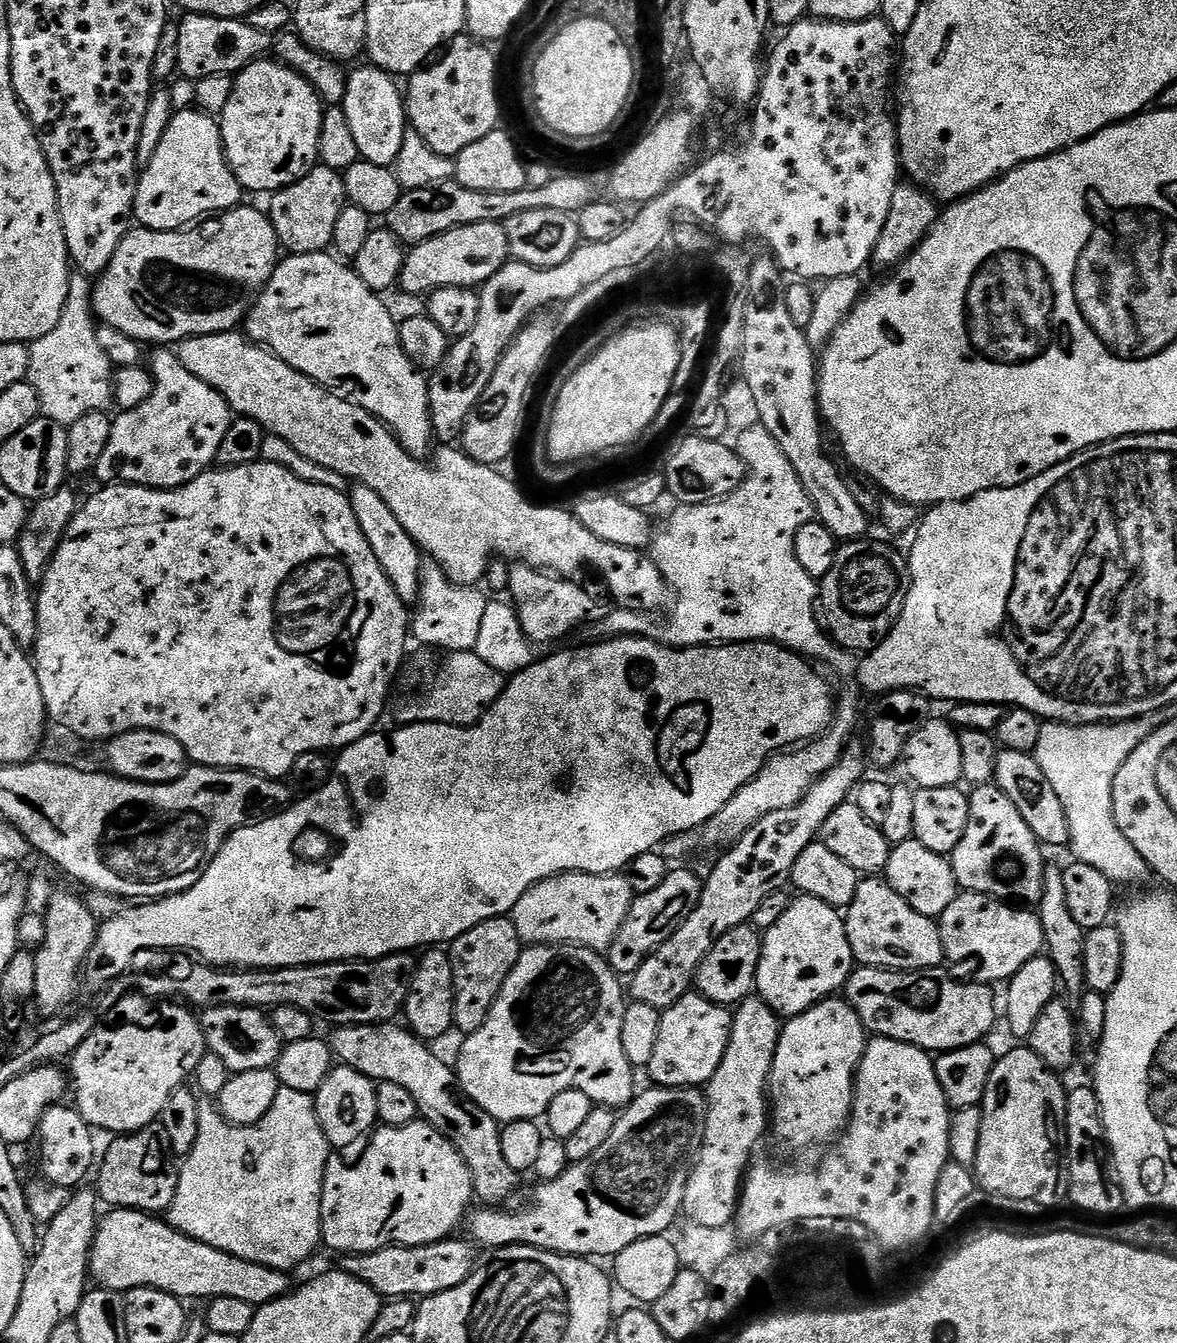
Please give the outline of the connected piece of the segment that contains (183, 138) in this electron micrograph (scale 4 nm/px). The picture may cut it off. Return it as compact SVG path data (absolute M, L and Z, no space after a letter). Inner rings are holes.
M199 110L191 111L173 111L172 120L166 126L162 143L158 145L154 158L150 158L150 162L143 165L139 173L136 181L134 220L141 228L149 228L155 232L179 232L241 203L242 187L224 154L223 134L220 132L217 117L207 116Z

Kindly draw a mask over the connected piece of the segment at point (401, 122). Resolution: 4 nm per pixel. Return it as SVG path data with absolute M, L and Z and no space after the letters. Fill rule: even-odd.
M367 66L368 68L360 68L357 72L354 70L348 72L348 85L346 86L346 98L343 102L344 113L346 114L347 120L350 122L350 130L354 133L354 138L356 139L356 144L358 150L360 151L361 160L366 162L374 162L374 166L386 166L387 168L392 168L395 165L396 159L398 158L398 150L402 150L402 138L409 132L410 125L408 122L408 113L406 111L406 96L400 88L395 84L397 81L394 79L393 73L385 72L384 69L375 66Z

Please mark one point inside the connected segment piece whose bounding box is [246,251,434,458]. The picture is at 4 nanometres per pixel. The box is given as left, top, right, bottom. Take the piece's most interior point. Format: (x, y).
(315, 313)

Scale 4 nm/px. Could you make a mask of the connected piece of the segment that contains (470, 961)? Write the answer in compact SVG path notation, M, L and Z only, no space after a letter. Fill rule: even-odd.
M508 916L490 918L452 941L450 955L454 970L454 1028L457 1033L471 1034L484 1025L521 951L520 935Z

